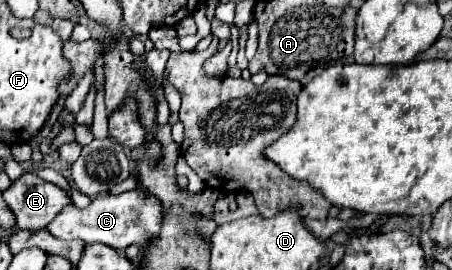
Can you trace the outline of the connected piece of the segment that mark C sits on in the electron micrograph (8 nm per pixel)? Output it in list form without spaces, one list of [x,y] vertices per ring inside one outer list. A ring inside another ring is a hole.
[[[140,189],[120,193],[120,195],[100,195],[86,209],[76,207],[74,203],[66,205],[52,223],[46,227],[58,239],[82,239],[84,243],[106,243],[118,251],[124,251],[128,245],[144,245],[150,239],[158,237],[162,227],[162,205],[152,195],[146,195]]]

